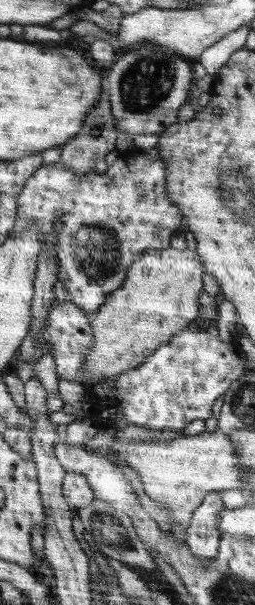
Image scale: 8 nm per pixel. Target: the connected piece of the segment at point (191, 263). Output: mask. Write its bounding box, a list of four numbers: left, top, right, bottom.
[81,248,204,383]

